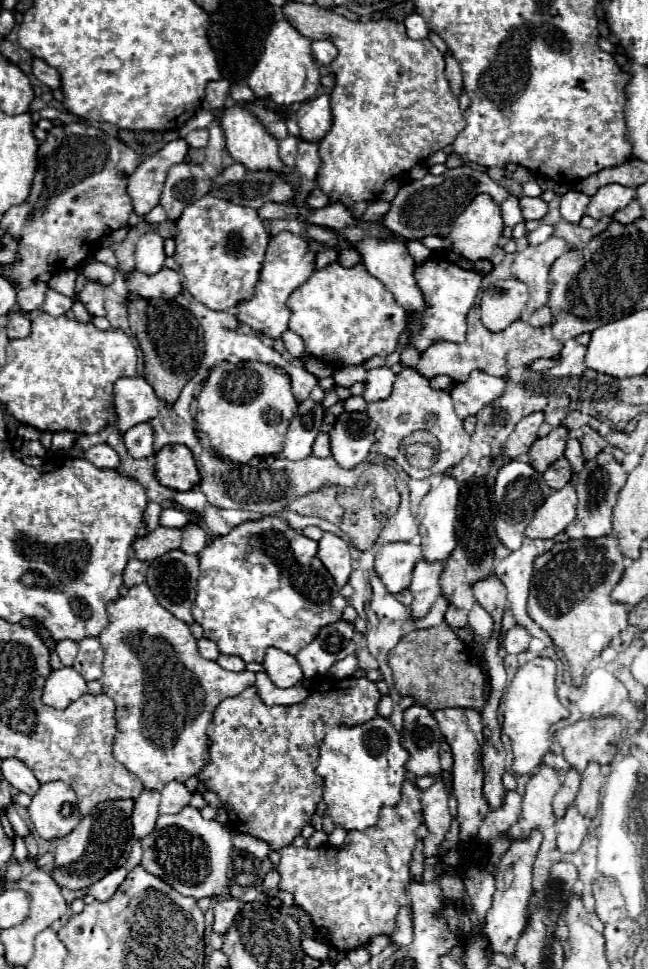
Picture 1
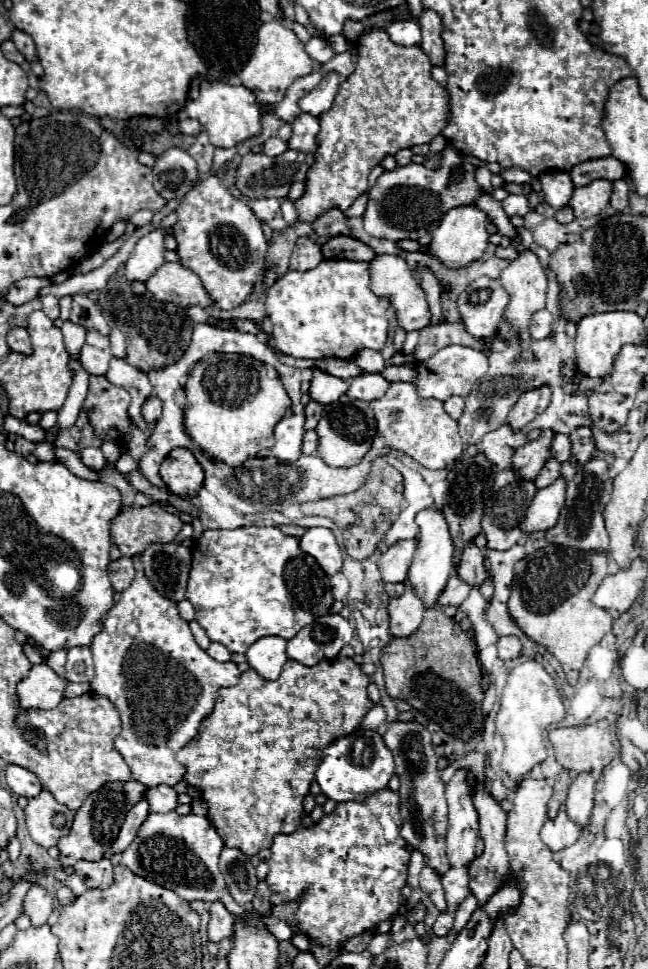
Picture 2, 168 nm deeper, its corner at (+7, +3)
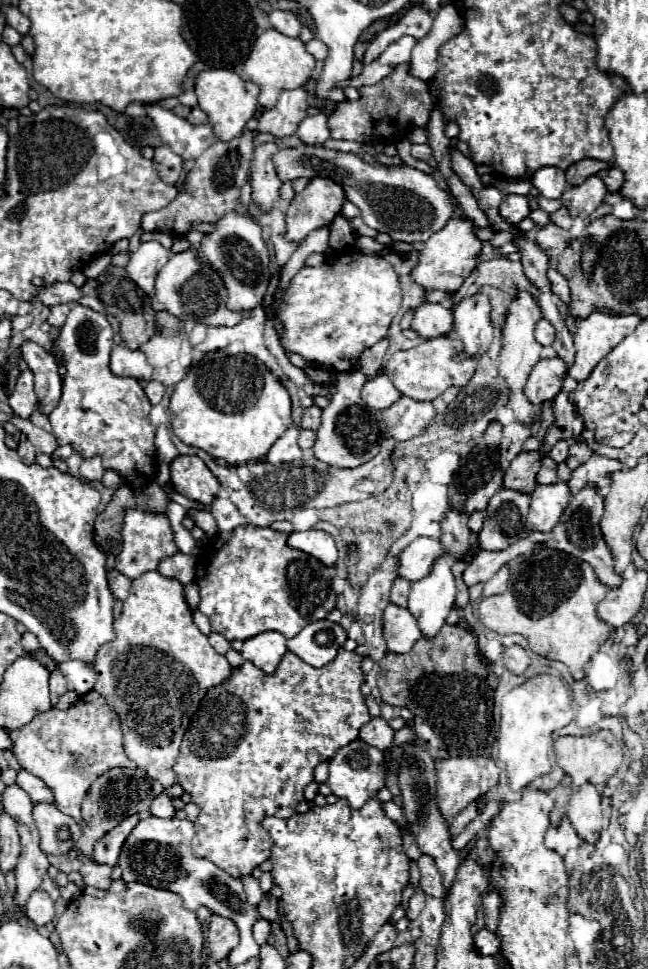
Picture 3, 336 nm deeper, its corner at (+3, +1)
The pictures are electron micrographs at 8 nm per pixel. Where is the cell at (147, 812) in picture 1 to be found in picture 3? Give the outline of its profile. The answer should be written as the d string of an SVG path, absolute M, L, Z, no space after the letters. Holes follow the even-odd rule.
M133 814L129 818L125 818L125 822L121 822L119 826L115 826L109 834L105 834L97 844L95 844L95 852L93 852L93 860L99 864L109 864L115 866L121 846L125 844L125 838L131 834L133 826L137 826L139 822L139 814Z

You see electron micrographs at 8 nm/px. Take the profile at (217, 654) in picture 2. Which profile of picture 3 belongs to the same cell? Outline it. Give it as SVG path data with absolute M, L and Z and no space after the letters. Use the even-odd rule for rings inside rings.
M209 634L209 642L211 642L211 646L213 646L219 654L227 654L229 648L231 648L231 644L229 644L221 634Z

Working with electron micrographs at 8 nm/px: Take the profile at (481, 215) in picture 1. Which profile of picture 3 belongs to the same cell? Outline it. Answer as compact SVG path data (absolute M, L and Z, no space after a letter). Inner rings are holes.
M461 216L461 218L451 218L429 242L421 246L419 252L419 264L413 268L411 278L421 284L425 290L447 290L447 292L457 292L465 278L477 268L479 264L479 254L483 248L483 242L475 234L477 226L473 226L473 220Z

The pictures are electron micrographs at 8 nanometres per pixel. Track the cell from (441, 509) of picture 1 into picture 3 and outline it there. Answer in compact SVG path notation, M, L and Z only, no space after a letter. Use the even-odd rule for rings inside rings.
M449 556L433 562L431 574L413 582L409 592L409 612L419 620L423 636L435 636L455 602L455 576L449 566Z

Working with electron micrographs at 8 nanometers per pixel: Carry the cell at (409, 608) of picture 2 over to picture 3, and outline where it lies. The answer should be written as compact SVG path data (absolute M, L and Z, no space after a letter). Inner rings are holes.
M389 604L385 608L383 636L387 640L389 652L405 654L421 638L421 630L417 626L417 618L413 618L413 614L409 614L407 608L401 608L397 604Z

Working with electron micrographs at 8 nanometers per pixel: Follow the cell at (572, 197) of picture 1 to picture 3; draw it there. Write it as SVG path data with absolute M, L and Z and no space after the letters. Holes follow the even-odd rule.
M555 166L539 168L539 170L533 174L531 184L533 184L545 198L551 198L551 200L561 198L561 194L569 188L567 178L565 178L565 172L563 172L561 168L555 168Z

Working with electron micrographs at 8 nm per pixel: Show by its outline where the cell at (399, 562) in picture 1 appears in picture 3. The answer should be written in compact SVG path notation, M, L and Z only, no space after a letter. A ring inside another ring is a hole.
M417 538L413 540L401 554L399 554L399 564L397 564L397 576L415 582L421 580L431 572L433 562L443 556L445 550L441 548L439 542L431 538Z

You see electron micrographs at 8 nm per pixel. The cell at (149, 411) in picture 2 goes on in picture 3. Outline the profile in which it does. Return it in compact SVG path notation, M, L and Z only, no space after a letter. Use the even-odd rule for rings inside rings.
M151 380L151 382L147 382L147 386L145 386L145 394L147 394L149 402L155 406L155 404L161 402L161 398L163 398L163 394L165 394L165 386L163 386L161 382L157 382L157 380Z

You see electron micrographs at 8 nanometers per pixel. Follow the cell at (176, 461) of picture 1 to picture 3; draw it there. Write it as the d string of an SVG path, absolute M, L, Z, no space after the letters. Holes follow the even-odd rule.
M177 456L171 462L171 484L185 498L205 506L211 504L219 490L217 478L199 456Z

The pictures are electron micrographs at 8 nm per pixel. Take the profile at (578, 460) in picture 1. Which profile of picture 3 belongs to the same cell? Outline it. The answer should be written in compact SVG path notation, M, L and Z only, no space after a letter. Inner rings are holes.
M559 440L551 450L549 450L549 458L553 458L557 464L559 462L565 462L567 460L567 456L569 456L569 444L571 444L571 440Z

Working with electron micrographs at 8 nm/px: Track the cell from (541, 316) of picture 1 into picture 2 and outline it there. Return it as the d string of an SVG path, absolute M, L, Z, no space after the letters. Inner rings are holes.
M541 310L533 316L531 324L529 324L529 330L531 330L531 338L535 340L541 340L545 336L551 334L551 324L553 324L553 316L549 310Z

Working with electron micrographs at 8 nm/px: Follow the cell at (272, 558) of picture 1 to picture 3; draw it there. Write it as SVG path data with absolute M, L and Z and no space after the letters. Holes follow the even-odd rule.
M245 524L237 526L229 534L213 538L211 544L199 554L195 584L199 586L201 594L199 610L211 620L211 632L223 634L229 642L245 642L267 630L275 630L281 632L285 638L293 638L309 622L327 618L327 614L335 608L337 602L335 592L331 592L329 570L317 558L291 548L287 544L287 538L289 536L285 532Z

